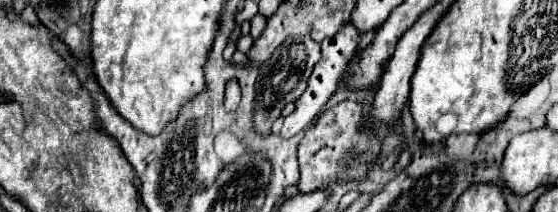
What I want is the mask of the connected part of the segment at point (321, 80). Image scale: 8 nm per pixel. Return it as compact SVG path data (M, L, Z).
M345 23L337 35L329 37L329 39L323 39L321 43L321 61L317 63L317 67L313 69L313 75L309 77L309 85L305 89L305 93L301 95L301 99L295 103L295 111L283 119L283 127L279 131L279 137L283 139L289 139L293 135L297 135L299 131L303 131L307 125L311 125L311 121L321 113L321 109L325 107L325 103L329 101L329 97L337 91L339 87L339 81L343 79L343 73L349 65L349 61L353 59L355 51L357 51L357 45L359 45L359 37L361 33L355 29L353 23Z

